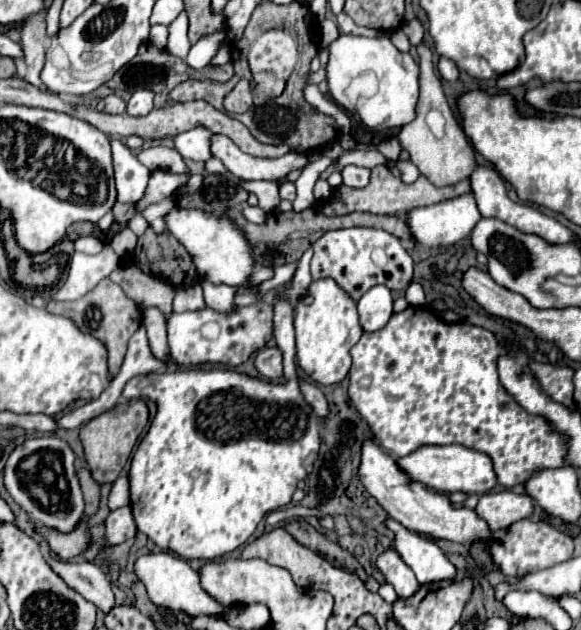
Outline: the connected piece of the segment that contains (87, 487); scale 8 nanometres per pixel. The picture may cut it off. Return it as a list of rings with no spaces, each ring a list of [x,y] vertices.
[[[77,469],[77,477],[85,499],[85,517],[89,517],[97,511],[97,505],[99,505],[99,485],[91,479],[89,469]]]

